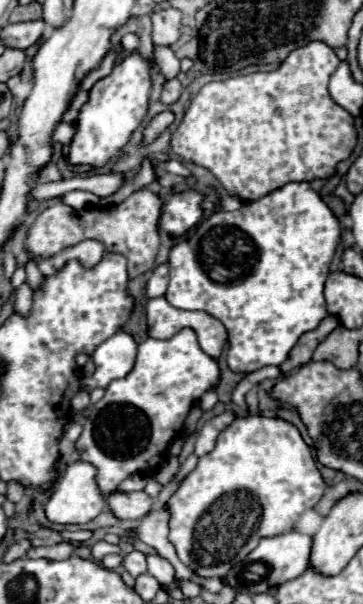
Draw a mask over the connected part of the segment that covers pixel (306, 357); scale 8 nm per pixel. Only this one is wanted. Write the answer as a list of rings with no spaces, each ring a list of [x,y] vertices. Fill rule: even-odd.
[[[326,316],[326,318],[320,322],[320,326],[318,326],[316,330],[310,330],[308,334],[302,334],[300,340],[298,340],[298,344],[290,350],[290,356],[280,364],[282,372],[288,374],[288,372],[296,370],[298,366],[310,362],[314,348],[316,348],[338,324],[340,324],[340,322],[338,322],[336,316]]]

